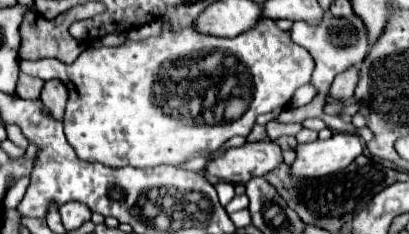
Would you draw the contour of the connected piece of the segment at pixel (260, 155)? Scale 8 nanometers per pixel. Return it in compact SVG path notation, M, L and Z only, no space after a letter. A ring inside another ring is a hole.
M269 139L245 143L243 147L231 147L223 155L211 159L203 169L203 177L211 185L221 181L245 185L249 179L269 173L281 161L281 149Z

